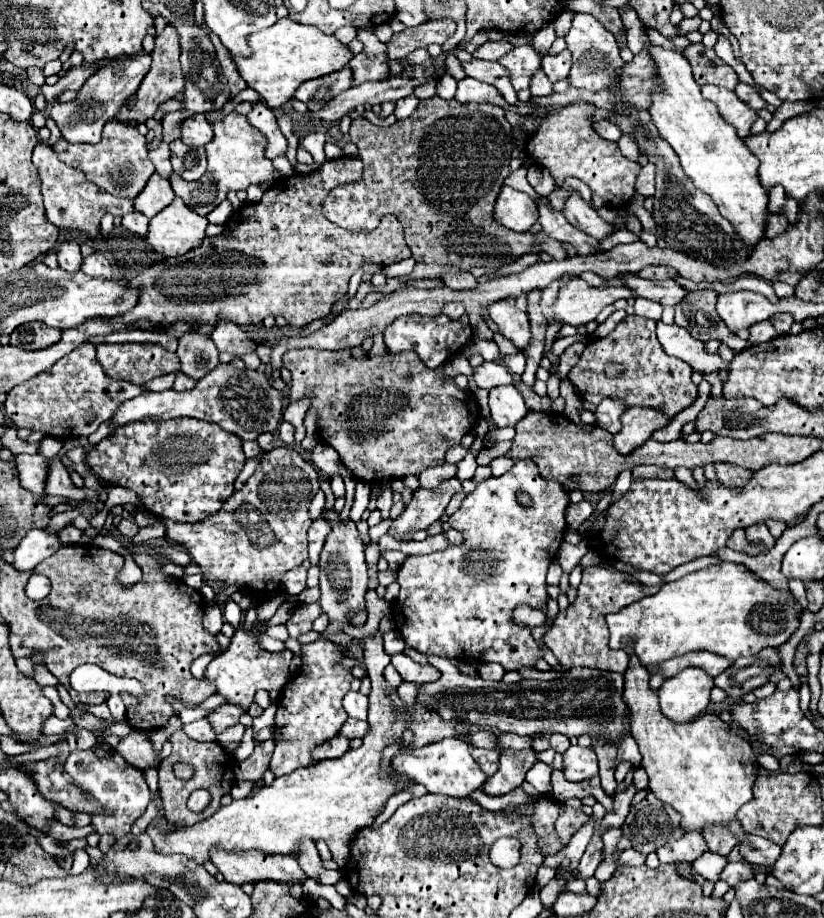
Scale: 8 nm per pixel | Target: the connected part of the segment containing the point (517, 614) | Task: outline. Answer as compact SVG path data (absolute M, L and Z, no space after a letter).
M517 606L517 610L513 612L513 620L519 626L529 626L533 630L539 626L539 612L533 610L531 606Z

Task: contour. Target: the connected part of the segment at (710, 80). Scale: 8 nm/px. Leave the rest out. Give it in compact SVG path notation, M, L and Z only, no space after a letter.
M691 44L685 48L685 56L693 68L693 76L699 84L715 84L727 90L735 90L739 78L731 66L727 66L713 48L705 48L703 44Z

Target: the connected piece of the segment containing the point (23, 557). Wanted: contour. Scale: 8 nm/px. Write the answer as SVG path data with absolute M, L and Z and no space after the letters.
M29 530L15 550L15 568L21 572L31 572L39 562L49 558L57 548L61 548L61 540L57 534L45 530Z

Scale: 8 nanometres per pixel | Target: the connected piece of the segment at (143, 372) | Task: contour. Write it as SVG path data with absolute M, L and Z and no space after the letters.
M97 344L97 360L111 378L137 386L181 370L177 354L167 352L159 344Z

